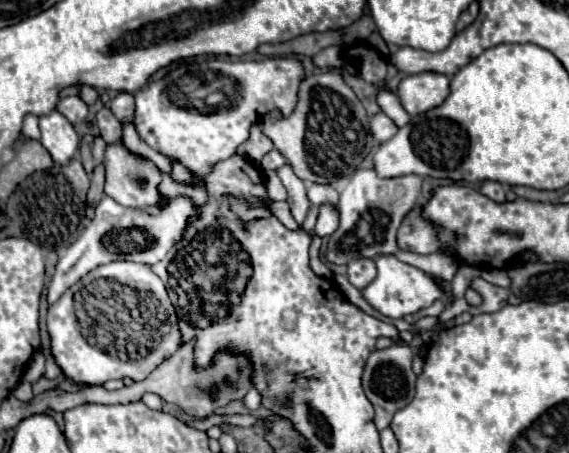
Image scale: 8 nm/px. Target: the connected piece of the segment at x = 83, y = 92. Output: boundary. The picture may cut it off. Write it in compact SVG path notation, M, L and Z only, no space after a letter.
M68 87L60 92L60 97L72 95L78 95L87 105L95 103L95 89L93 87Z

